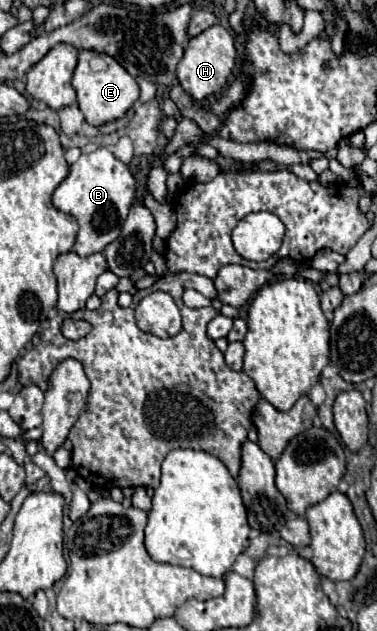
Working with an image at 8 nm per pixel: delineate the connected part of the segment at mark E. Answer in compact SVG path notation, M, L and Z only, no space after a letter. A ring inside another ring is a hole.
M80 51L78 67L72 77L72 87L78 93L80 111L84 113L86 121L94 127L122 119L138 99L136 79L118 61L112 61L112 57L104 57L102 53L92 51Z

